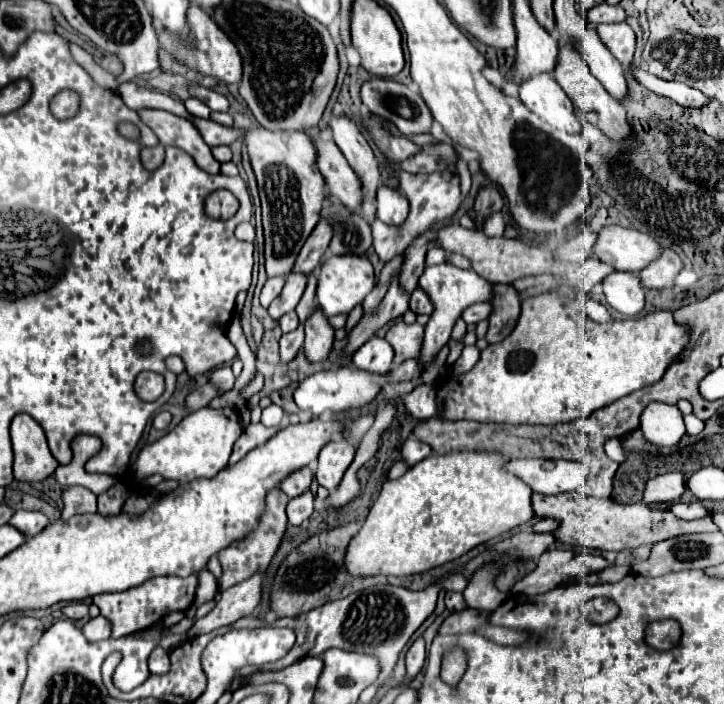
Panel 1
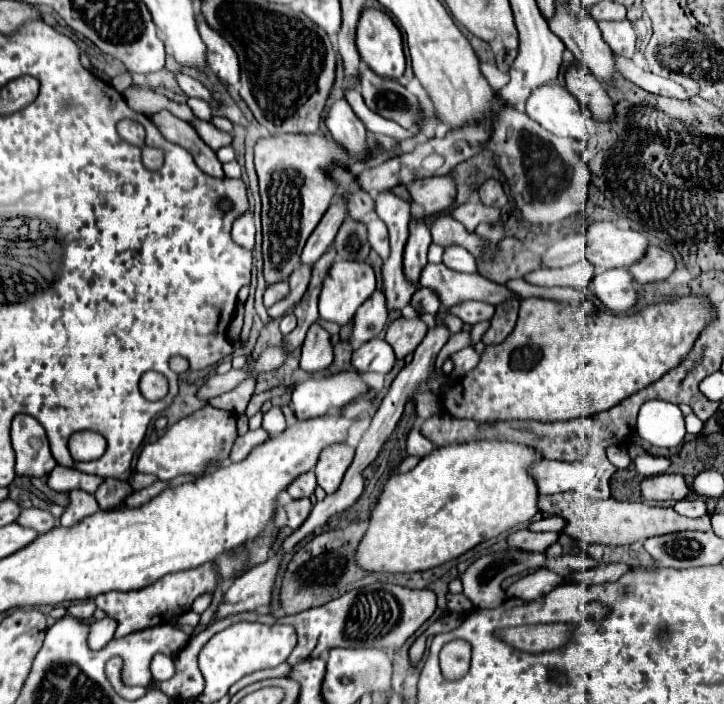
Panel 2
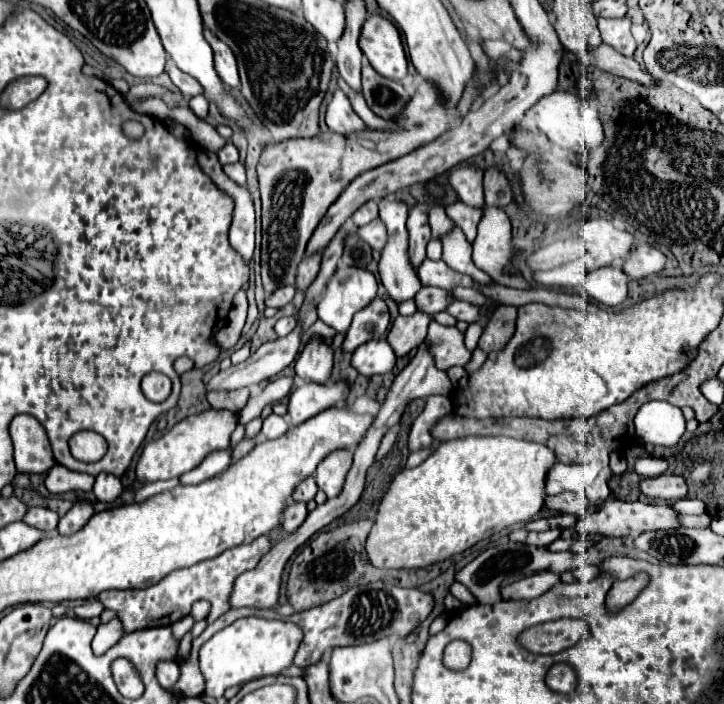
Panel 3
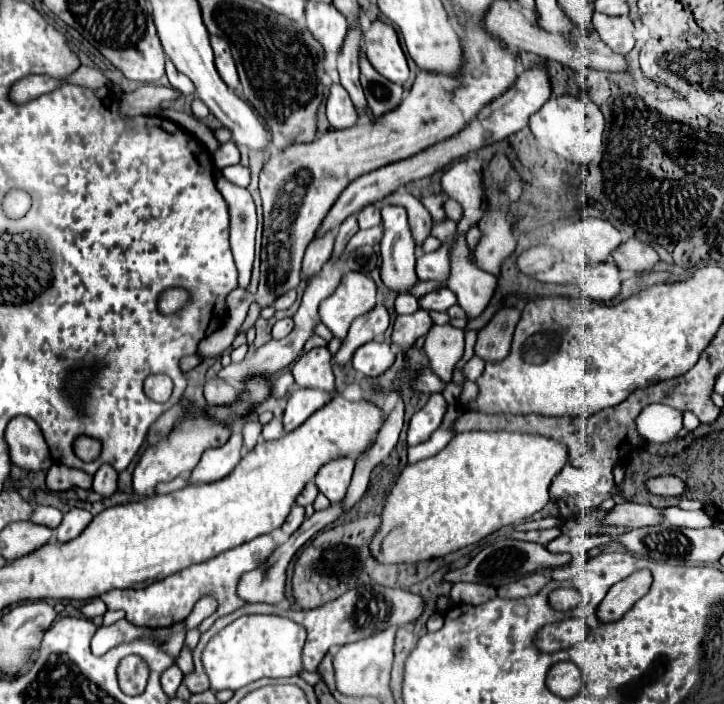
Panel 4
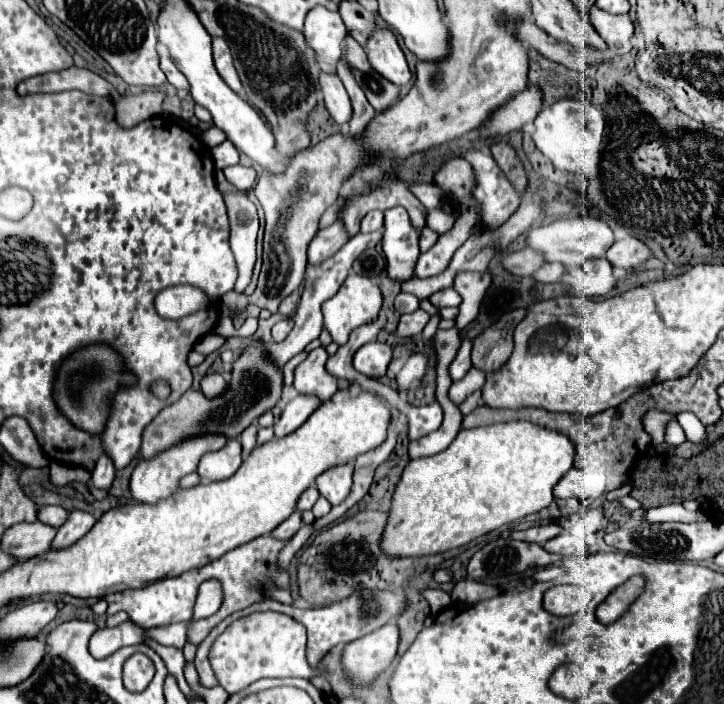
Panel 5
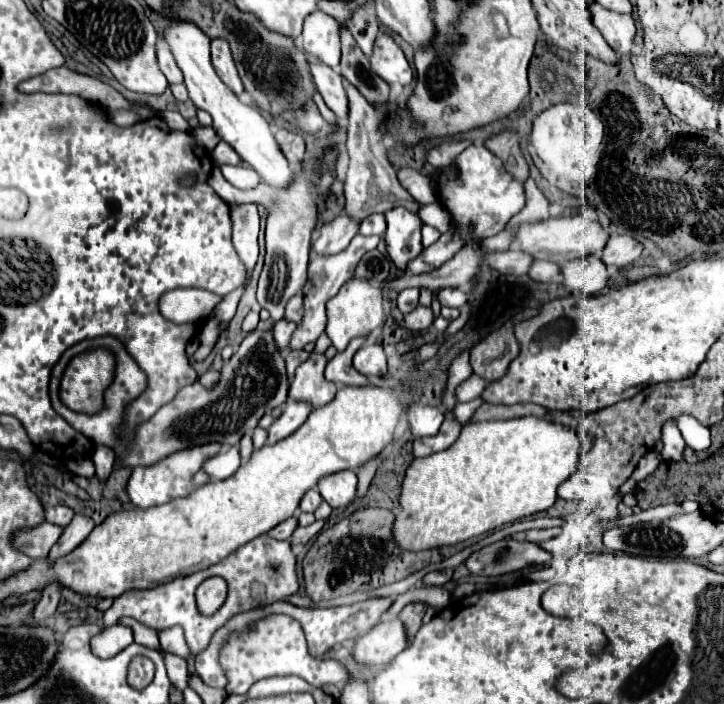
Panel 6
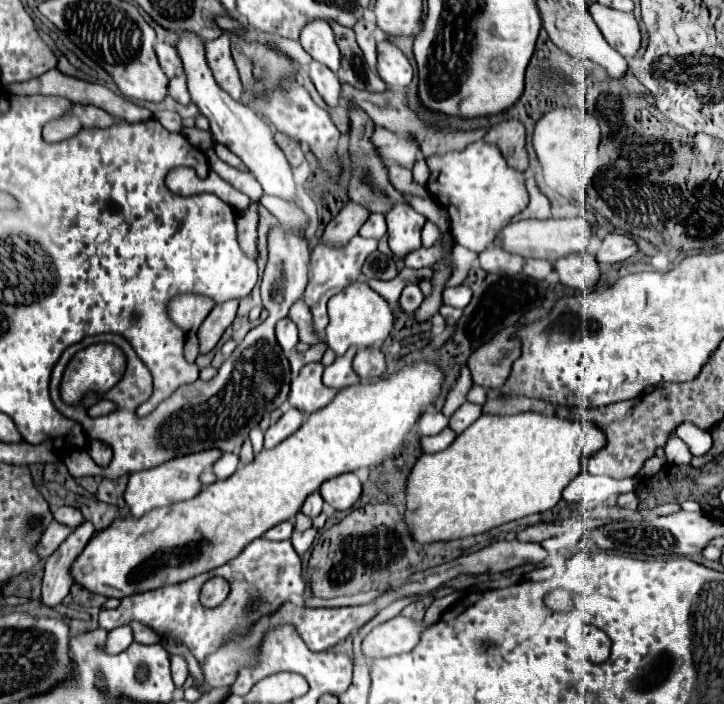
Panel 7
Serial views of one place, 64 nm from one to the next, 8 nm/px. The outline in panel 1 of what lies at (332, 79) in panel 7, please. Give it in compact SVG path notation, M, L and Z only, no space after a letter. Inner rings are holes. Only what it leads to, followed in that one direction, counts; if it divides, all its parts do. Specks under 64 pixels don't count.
M334 114L330 120L330 130L334 134L334 142L340 148L340 152L346 156L348 164L356 170L356 174L362 180L364 194L368 196L368 204L364 204L364 216L368 222L376 216L376 190L380 186L380 168L374 160L374 152L368 144L368 140L362 134L362 128L356 120L352 120L346 114Z

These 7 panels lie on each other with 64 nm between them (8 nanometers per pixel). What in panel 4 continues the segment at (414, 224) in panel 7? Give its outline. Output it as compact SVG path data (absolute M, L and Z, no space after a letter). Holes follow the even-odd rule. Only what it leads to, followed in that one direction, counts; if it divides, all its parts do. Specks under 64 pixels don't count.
M388 206L382 210L384 238L382 250L382 282L398 294L408 292L416 282L416 240L408 226L408 218L402 206Z

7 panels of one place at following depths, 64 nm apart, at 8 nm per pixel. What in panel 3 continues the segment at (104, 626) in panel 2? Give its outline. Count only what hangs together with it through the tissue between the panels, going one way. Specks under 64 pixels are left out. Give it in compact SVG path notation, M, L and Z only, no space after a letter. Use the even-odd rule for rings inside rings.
M114 618L112 622L108 624L100 624L98 626L98 632L92 640L92 650L96 656L104 654L108 648L112 648L120 638L124 636L124 628L122 628L122 622L118 618Z

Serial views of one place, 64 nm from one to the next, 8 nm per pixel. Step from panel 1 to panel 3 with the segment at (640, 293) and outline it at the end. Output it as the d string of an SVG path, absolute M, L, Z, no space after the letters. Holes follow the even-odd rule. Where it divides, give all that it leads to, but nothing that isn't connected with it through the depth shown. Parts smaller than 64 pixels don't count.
M604 266L588 272L582 288L584 292L604 306L618 306L626 298L628 276L620 266Z

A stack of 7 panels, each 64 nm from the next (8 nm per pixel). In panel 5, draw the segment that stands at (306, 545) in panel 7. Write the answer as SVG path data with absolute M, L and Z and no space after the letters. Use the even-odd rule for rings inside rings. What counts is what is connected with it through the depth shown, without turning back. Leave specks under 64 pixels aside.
M392 410L392 424L390 424L390 430L388 430L388 440L384 444L380 444L378 448L362 454L356 458L356 478L354 478L354 490L352 490L352 496L348 500L344 500L342 504L334 506L332 512L328 516L322 516L314 522L314 530L322 530L326 528L328 524L334 522L334 518L340 518L346 514L346 510L350 506L354 506L366 492L368 492L368 486L372 482L372 476L374 476L374 470L390 456L390 452L394 450L394 444L396 444L396 418L398 418L398 410Z

